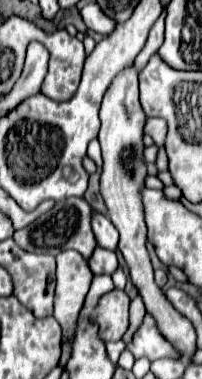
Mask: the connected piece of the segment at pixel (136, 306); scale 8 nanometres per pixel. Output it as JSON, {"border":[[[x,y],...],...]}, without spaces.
{"border":[[[136,296],[136,298],[130,302],[130,326],[128,326],[128,330],[126,330],[124,338],[122,338],[122,342],[124,342],[126,346],[132,342],[132,336],[134,336],[134,334],[136,334],[136,330],[140,328],[140,324],[142,324],[144,316],[146,316],[146,310],[144,310],[142,298],[140,298],[140,296]]]}

